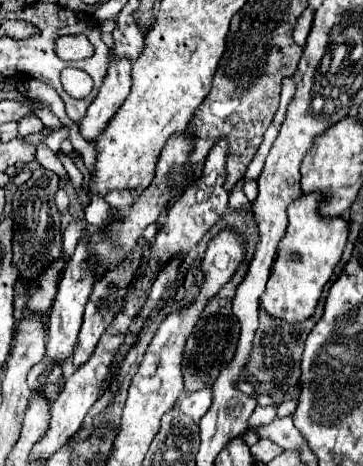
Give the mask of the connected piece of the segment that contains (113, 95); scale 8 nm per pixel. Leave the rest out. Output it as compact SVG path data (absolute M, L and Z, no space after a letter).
M127 57L113 59L99 89L99 95L87 109L85 119L79 123L81 135L87 141L93 143L99 137L103 127L107 127L111 115L115 115L119 105L123 105L123 101L127 99L129 89L131 89L131 61Z

